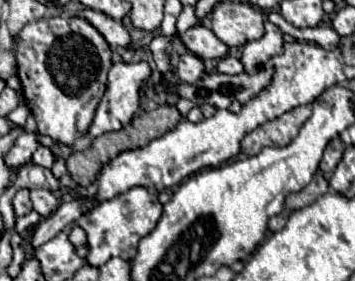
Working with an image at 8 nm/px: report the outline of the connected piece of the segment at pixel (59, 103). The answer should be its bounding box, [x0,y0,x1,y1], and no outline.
[16,16,112,146]

